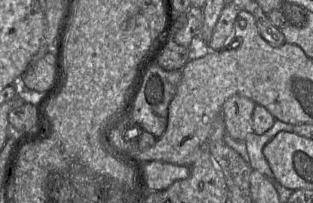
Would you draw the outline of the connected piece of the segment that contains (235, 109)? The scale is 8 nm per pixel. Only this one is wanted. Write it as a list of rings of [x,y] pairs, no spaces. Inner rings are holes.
[[[233,95],[226,99],[221,108],[221,115],[229,136],[243,141],[253,133],[252,116],[256,105],[251,99],[240,95]]]

